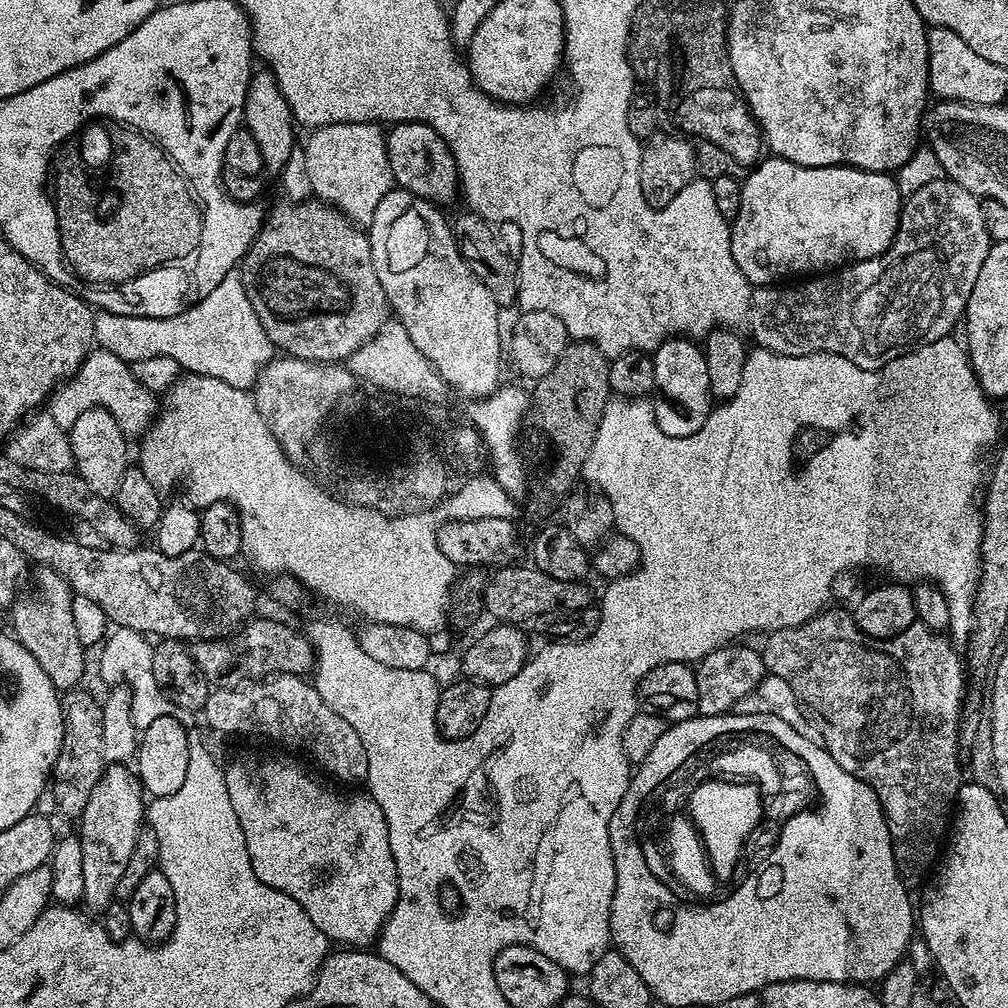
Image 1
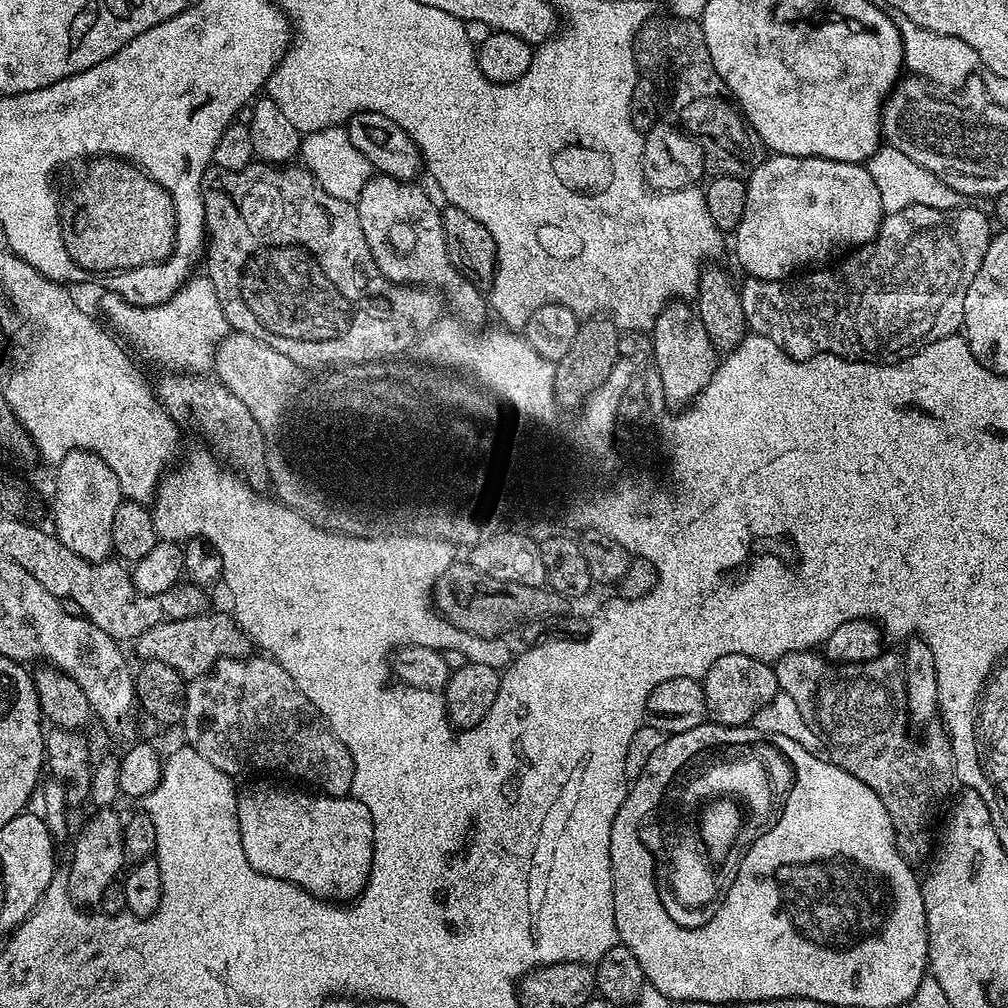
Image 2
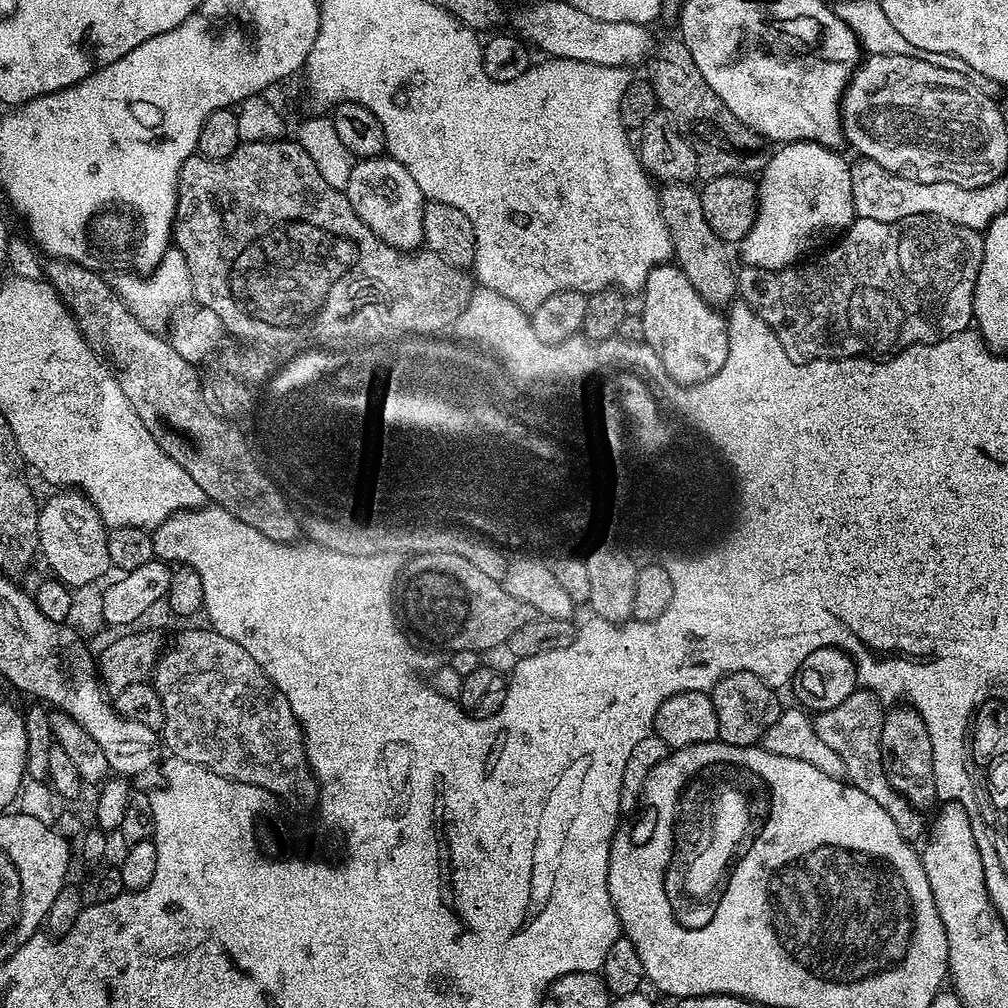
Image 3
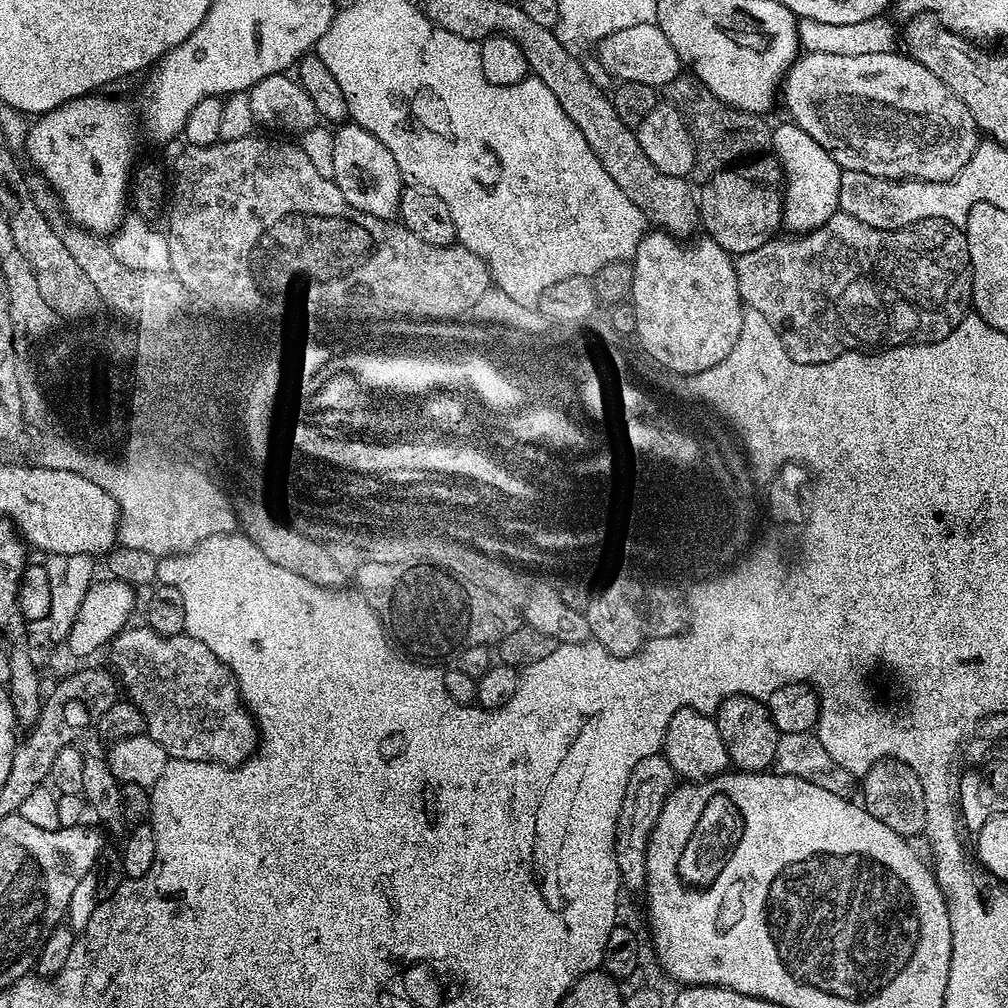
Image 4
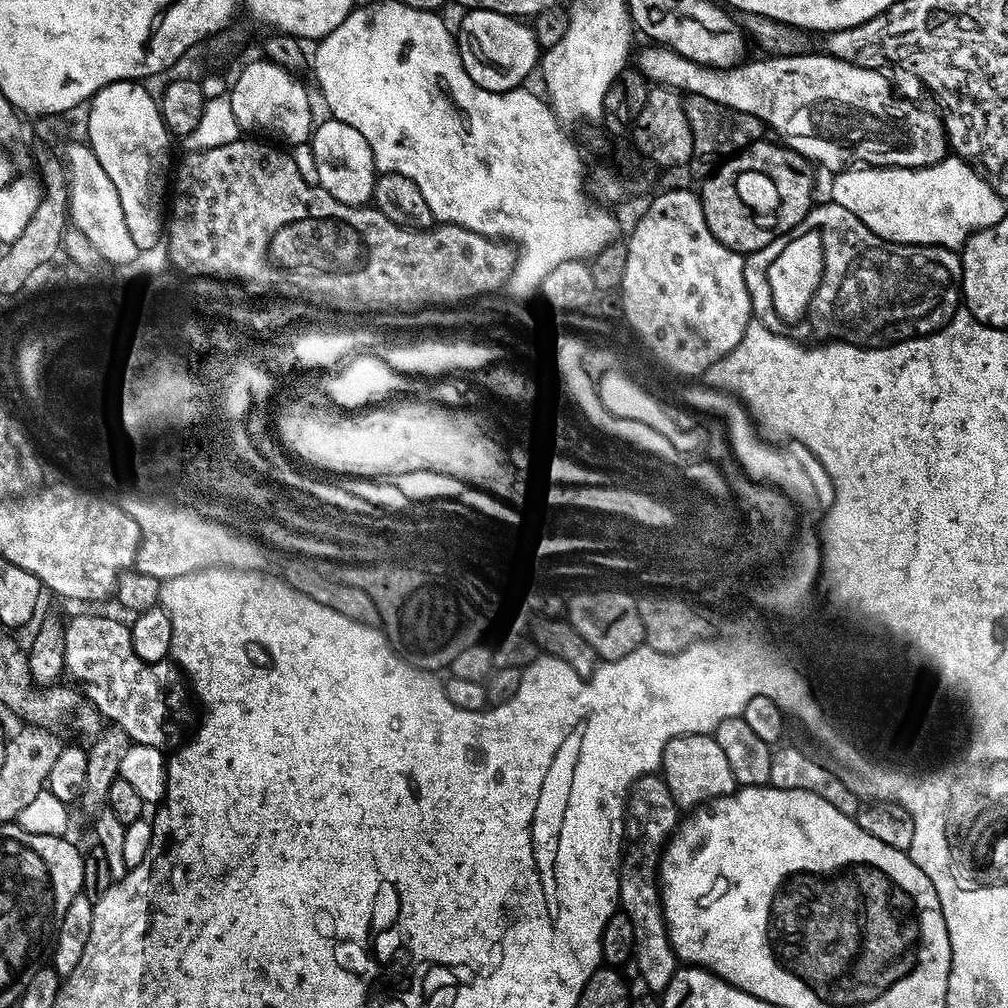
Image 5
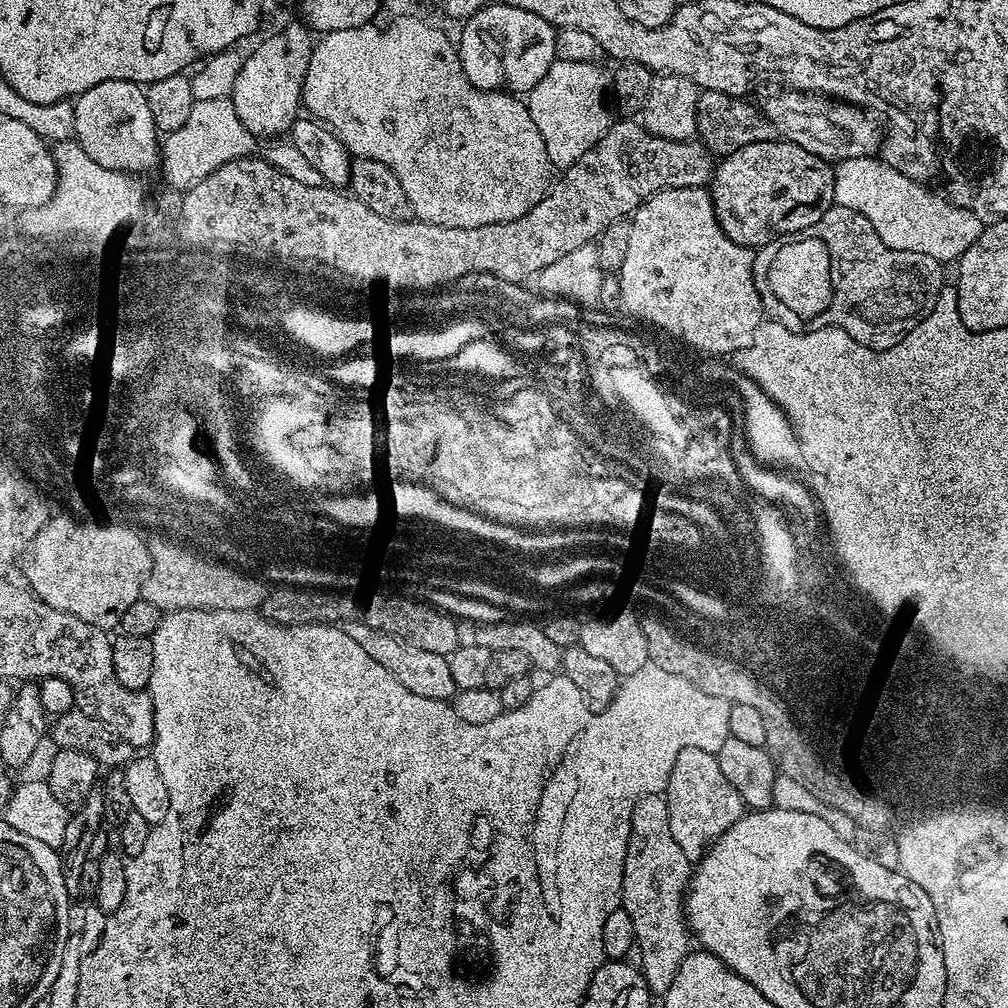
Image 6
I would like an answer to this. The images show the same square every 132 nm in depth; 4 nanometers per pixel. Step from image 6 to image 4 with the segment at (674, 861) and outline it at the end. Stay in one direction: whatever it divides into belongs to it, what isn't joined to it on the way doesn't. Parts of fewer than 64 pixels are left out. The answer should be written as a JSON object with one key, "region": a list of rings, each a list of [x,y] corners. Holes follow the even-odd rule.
{"region":[[[657,754],[650,758],[642,758],[638,766],[630,774],[630,782],[626,786],[626,798],[622,802],[622,810],[616,827],[616,857],[618,858],[618,870],[623,887],[632,892],[643,893],[648,882],[648,840],[656,829],[658,818],[662,814],[664,803],[668,801],[672,789],[677,787],[678,777],[676,771],[670,766],[670,762],[663,754]]]}

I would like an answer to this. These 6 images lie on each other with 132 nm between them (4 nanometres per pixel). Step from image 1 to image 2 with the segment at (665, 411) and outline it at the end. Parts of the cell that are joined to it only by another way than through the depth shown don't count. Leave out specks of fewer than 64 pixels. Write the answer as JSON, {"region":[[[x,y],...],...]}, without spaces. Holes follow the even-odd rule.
{"region":[[[688,302],[665,304],[662,314],[650,329],[654,365],[660,375],[662,389],[665,390],[665,402],[669,406],[691,405],[706,390],[712,375],[716,373],[718,353],[702,326],[695,307]]]}

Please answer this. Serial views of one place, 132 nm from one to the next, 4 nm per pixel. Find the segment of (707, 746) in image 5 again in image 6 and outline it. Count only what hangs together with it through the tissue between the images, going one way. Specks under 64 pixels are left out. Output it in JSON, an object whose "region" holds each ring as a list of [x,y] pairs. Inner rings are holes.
{"region":[[[690,746],[674,758],[674,770],[670,770],[670,782],[666,793],[668,809],[670,810],[670,834],[674,834],[674,842],[682,846],[682,854],[693,862],[699,861],[700,857],[707,852],[708,848],[720,837],[734,822],[738,822],[746,811],[744,799],[726,782],[726,774],[722,774],[722,766],[718,766],[718,758],[715,752],[698,750],[698,746]]]}

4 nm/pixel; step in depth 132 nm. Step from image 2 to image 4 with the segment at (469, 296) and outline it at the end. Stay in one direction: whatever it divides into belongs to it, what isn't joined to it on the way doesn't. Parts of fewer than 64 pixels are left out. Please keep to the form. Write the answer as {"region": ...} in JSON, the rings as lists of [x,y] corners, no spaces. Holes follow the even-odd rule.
{"region":[[[345,122],[334,132],[334,174],[338,190],[358,210],[366,214],[374,214],[374,218],[392,220],[400,211],[400,196],[403,195],[406,180],[400,175],[398,162],[394,162],[394,154],[374,138],[361,124]]]}

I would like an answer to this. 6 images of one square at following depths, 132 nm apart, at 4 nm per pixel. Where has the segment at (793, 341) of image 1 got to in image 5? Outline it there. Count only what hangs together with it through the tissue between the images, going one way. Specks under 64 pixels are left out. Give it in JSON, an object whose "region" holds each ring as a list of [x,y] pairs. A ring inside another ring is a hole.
{"region":[[[831,202],[817,203],[806,214],[806,218],[802,218],[802,222],[798,222],[798,226],[794,226],[781,236],[775,236],[769,244],[762,246],[762,250],[747,253],[744,262],[744,277],[746,278],[746,290],[750,294],[755,319],[770,330],[781,332],[783,336],[801,342],[847,342],[861,346],[884,346],[889,342],[910,340],[917,336],[929,336],[932,332],[940,331],[961,307],[962,289],[964,287],[964,271],[962,270],[959,251],[943,248],[937,244],[891,244],[889,240],[878,238],[878,234],[874,234],[861,220],[854,218],[854,214],[850,214],[850,210],[842,210],[842,206]],[[798,234],[802,236],[800,260],[778,260],[786,252],[786,248],[798,240]],[[810,238],[816,242],[816,260],[804,260],[804,246],[808,246],[806,252],[814,254],[814,248],[806,242]]]}

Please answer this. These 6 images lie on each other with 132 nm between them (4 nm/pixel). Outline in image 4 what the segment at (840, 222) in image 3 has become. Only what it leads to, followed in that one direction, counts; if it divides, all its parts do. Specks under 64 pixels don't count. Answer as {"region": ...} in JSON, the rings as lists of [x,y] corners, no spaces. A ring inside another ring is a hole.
{"region":[[[791,122],[777,123],[773,127],[770,148],[786,173],[783,227],[789,228],[792,234],[821,228],[840,207],[840,164],[810,134],[806,134],[806,130]]]}

